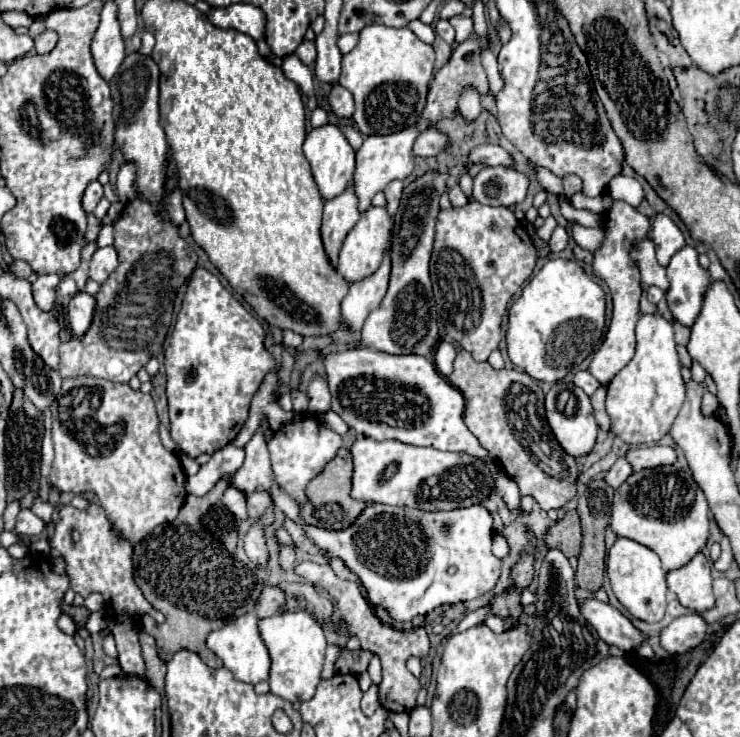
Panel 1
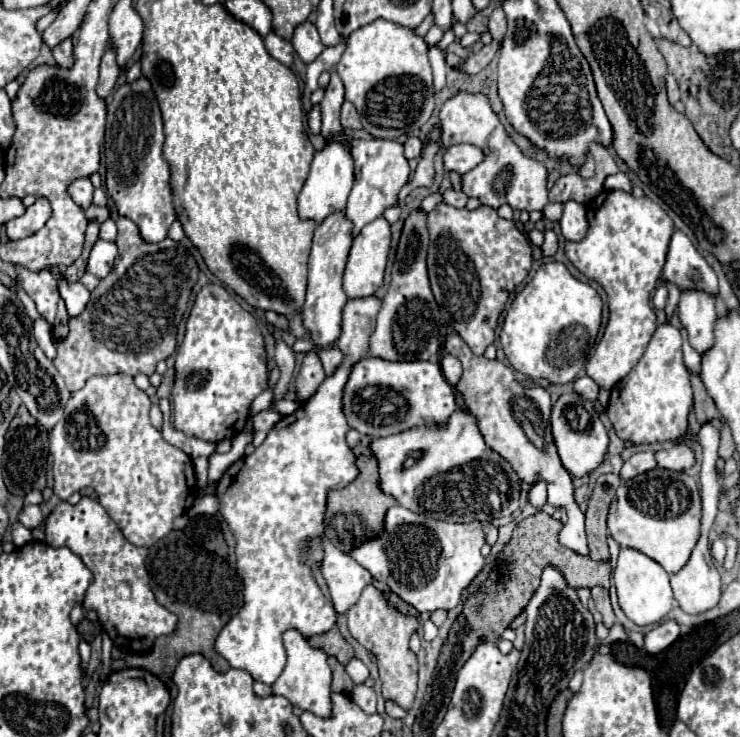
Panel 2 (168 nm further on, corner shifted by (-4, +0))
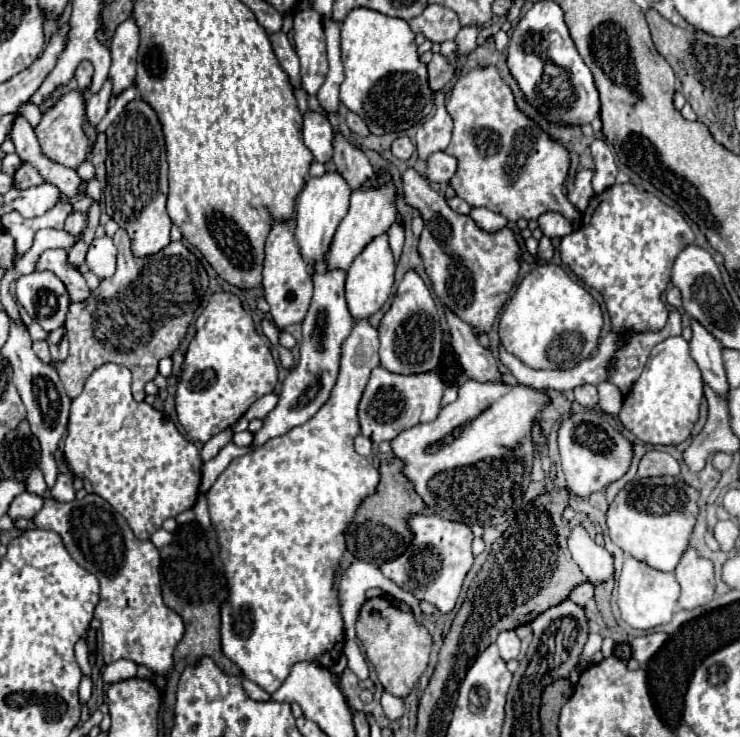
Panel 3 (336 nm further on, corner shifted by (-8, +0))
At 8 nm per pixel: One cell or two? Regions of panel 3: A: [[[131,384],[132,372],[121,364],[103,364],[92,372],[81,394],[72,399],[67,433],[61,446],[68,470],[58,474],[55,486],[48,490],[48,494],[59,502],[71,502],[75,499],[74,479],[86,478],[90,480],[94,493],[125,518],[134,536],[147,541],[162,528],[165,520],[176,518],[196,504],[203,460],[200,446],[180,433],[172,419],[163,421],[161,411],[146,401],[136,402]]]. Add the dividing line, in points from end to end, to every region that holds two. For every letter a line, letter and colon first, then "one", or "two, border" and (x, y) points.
A: one

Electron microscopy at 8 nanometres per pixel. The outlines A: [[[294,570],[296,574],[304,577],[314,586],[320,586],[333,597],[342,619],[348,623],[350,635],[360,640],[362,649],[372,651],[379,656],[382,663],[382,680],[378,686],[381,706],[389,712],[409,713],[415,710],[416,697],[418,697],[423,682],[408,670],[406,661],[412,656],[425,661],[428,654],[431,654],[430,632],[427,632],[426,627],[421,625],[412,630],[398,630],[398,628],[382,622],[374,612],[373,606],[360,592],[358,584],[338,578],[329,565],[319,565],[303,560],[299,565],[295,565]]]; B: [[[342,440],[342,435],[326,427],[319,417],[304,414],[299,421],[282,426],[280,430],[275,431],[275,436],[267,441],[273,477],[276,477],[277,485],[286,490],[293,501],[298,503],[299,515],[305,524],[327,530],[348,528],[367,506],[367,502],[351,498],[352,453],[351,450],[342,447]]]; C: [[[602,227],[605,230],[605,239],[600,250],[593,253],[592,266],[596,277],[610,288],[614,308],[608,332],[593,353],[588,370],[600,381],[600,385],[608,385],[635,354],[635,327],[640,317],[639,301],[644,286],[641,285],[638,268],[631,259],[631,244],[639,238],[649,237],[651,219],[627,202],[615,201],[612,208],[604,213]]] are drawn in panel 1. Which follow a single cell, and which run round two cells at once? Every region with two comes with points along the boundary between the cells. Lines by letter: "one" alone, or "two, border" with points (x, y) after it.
A: one
B: two, border (341, 447), (304, 487), (305, 499), (300, 505)
C: one

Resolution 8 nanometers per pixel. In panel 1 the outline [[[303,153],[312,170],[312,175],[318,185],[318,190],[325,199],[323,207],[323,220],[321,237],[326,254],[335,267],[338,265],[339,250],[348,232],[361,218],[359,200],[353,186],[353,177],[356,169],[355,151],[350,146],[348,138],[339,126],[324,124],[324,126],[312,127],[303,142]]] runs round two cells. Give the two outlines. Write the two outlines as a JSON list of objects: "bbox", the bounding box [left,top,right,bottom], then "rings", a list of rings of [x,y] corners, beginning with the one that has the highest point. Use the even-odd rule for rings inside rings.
[{"bbox":[303,122,356,200],"rings":[[[327,122],[324,126],[312,127],[312,131],[305,136],[303,153],[310,163],[313,178],[318,185],[322,198],[325,200],[330,200],[330,198],[342,194],[347,186],[353,183],[356,169],[355,151],[339,126]]]},{"bbox":[321,183,361,267],"rings":[[[353,183],[330,200],[325,200],[321,237],[326,254],[335,267],[338,265],[339,250],[348,232],[361,218],[359,200]]]}]

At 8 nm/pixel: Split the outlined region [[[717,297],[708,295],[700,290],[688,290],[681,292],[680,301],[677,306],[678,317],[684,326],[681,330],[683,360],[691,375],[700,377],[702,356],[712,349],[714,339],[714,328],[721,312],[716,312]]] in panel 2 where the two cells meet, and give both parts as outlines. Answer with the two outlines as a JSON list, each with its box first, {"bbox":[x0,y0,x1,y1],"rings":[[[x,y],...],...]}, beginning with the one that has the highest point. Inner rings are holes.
[{"bbox":[677,291,721,357],"rings":[[[704,291],[681,292],[677,306],[678,317],[688,333],[690,346],[700,354],[700,357],[712,349],[715,342],[714,328],[721,315],[721,312],[716,312],[716,302],[719,304],[717,297]]]},{"bbox":[681,328,701,377],"rings":[[[685,328],[681,330],[683,360],[691,375],[700,377],[701,374],[701,360],[700,354],[696,353],[696,350],[690,346],[688,340],[688,333]]]}]

